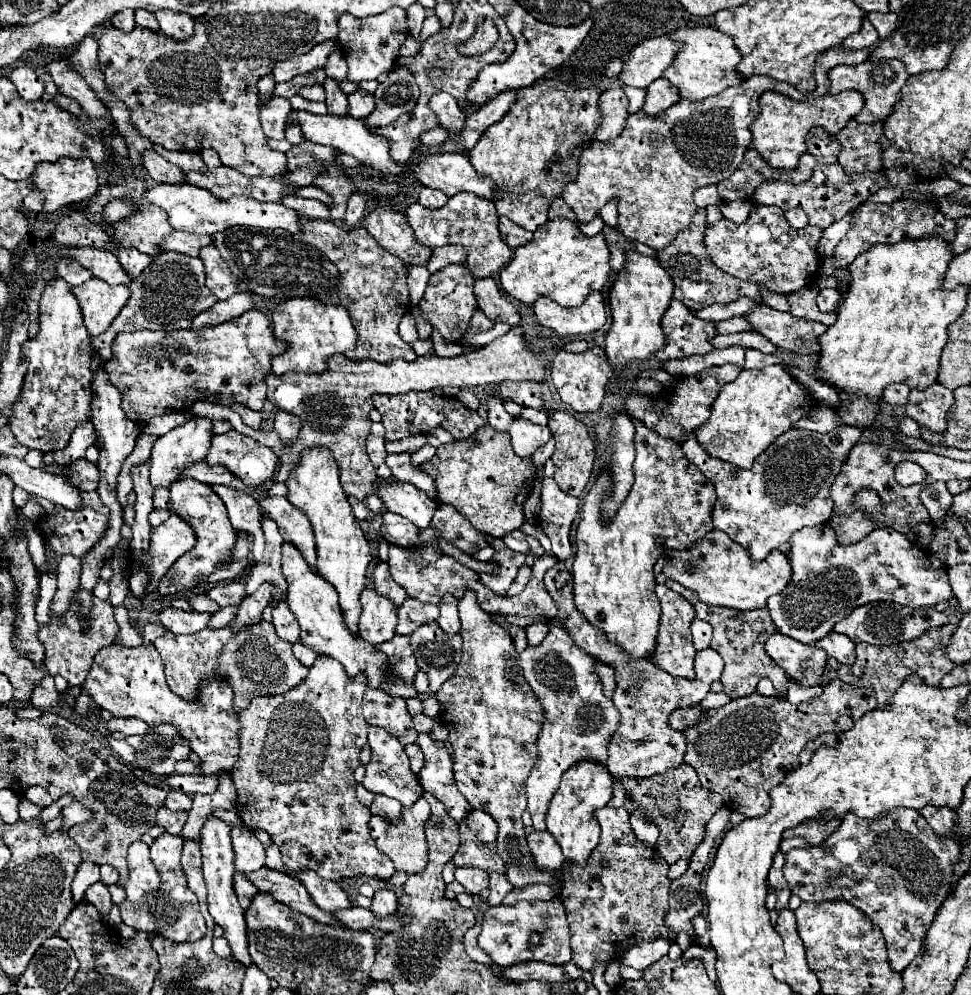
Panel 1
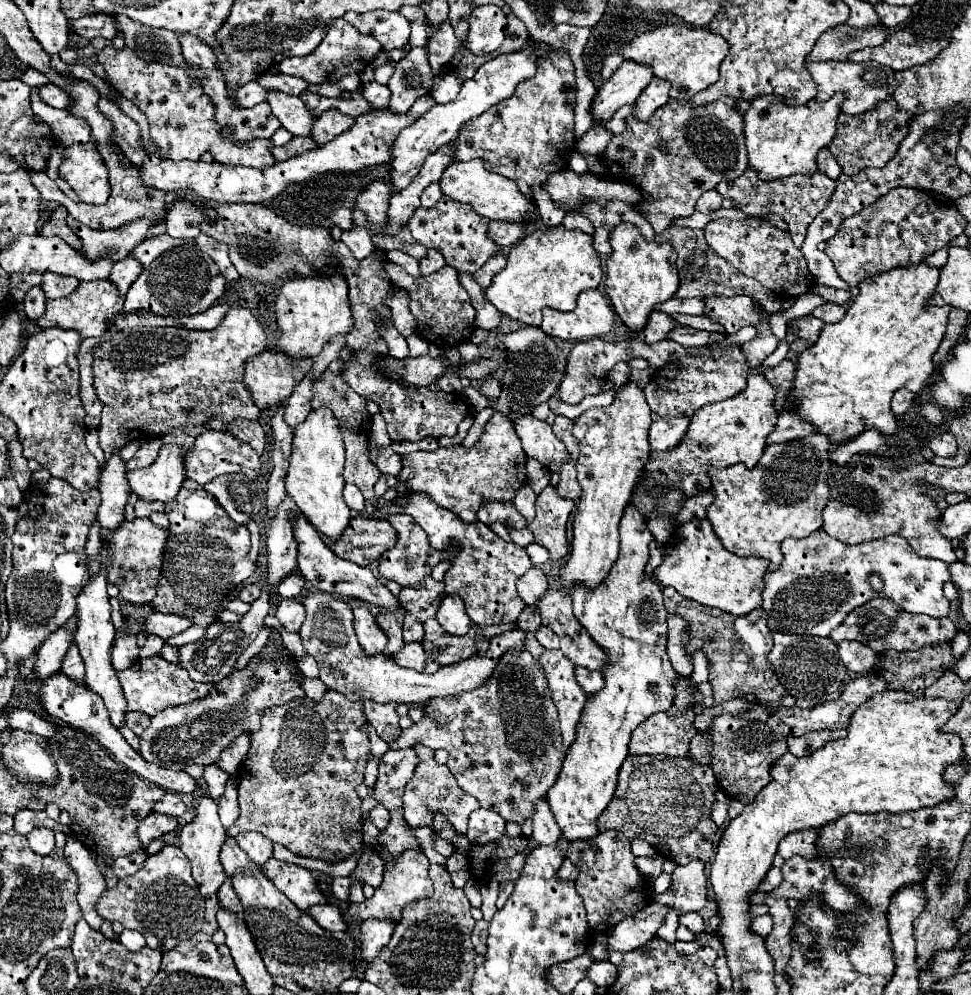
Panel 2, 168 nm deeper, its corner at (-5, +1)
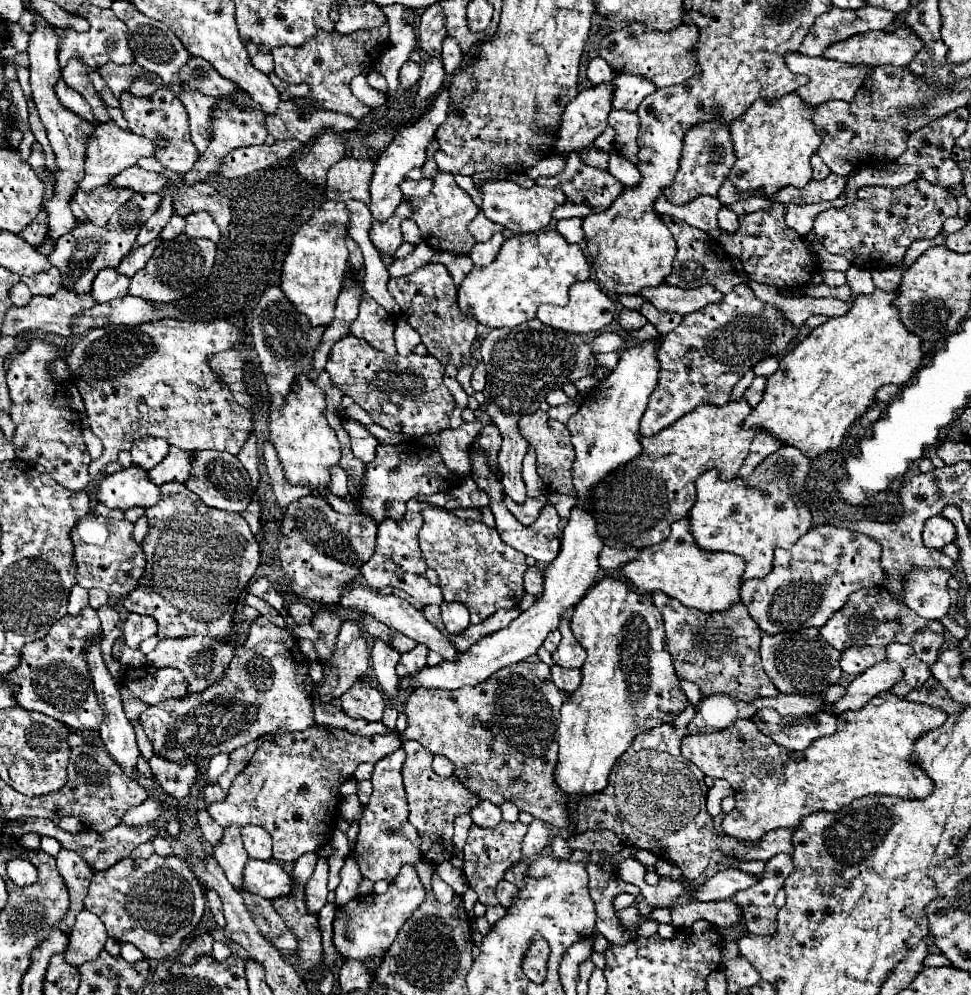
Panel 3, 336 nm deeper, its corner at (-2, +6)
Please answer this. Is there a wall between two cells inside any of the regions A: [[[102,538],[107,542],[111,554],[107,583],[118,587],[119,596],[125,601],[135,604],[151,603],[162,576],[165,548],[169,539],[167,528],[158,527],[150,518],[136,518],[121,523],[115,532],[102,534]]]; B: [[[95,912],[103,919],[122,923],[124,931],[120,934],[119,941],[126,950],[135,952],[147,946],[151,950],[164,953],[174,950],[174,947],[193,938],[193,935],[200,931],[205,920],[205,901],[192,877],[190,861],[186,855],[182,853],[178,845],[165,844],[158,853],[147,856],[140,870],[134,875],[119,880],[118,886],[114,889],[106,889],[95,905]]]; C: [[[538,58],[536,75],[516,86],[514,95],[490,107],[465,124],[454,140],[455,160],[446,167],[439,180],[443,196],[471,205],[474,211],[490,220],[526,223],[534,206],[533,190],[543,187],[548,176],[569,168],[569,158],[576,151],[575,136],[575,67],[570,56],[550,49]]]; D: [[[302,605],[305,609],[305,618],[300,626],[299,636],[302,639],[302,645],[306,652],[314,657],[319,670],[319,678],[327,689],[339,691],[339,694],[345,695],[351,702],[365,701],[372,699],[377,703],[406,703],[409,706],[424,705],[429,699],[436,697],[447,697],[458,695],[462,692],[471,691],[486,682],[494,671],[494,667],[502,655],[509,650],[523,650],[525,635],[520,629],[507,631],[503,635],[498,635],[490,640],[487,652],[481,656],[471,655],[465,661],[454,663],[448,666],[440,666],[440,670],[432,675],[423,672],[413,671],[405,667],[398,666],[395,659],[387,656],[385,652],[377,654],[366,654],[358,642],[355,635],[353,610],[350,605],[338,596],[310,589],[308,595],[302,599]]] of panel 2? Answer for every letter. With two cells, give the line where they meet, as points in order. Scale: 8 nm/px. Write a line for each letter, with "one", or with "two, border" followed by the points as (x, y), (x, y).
A: one
B: two, border (124, 928), (135, 929), (144, 939), (145, 945)
C: two, border (455, 160), (480, 158), (489, 170), (509, 178), (532, 200)
D: one

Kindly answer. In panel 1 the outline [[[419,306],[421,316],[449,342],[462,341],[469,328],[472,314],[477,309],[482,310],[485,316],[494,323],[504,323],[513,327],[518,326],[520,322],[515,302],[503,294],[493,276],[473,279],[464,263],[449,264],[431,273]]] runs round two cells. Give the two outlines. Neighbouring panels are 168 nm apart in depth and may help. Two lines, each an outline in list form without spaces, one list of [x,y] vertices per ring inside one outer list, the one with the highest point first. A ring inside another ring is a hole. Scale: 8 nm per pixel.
[[[464,263],[449,264],[441,270],[431,273],[428,284],[420,300],[421,316],[432,328],[440,332],[449,342],[461,342],[469,328],[472,314],[478,309],[473,293],[474,279]]]
[[[493,276],[474,279],[473,293],[478,309],[482,310],[489,320],[512,327],[518,326],[520,316],[515,302],[503,294]]]

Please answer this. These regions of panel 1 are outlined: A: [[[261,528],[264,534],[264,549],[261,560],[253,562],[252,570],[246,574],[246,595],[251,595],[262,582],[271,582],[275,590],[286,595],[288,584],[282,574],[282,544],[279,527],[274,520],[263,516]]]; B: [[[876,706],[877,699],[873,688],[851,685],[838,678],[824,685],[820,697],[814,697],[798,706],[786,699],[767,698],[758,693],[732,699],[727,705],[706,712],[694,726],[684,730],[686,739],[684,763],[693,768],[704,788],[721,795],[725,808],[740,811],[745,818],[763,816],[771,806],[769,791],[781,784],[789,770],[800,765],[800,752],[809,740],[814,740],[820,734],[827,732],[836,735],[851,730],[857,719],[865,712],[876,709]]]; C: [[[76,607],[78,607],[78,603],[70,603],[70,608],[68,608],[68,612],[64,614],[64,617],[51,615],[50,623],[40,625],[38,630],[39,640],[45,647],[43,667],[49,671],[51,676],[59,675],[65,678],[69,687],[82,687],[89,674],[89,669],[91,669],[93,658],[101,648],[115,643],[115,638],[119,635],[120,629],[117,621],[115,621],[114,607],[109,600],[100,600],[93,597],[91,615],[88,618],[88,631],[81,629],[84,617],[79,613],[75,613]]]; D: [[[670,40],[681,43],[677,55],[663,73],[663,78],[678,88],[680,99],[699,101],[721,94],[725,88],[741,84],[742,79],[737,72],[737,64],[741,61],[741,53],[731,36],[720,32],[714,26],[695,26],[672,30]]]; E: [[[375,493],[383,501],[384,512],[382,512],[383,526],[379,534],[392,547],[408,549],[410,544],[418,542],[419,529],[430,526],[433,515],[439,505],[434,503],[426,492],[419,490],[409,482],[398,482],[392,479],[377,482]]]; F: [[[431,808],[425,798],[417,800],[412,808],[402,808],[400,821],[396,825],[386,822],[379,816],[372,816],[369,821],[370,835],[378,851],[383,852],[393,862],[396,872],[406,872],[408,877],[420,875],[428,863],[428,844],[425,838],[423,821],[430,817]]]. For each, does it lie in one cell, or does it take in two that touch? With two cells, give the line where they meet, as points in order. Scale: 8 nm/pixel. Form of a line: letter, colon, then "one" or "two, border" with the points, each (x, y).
A: one
B: one
C: one
D: one
E: two, border (384, 510), (408, 519), (418, 529)
F: one

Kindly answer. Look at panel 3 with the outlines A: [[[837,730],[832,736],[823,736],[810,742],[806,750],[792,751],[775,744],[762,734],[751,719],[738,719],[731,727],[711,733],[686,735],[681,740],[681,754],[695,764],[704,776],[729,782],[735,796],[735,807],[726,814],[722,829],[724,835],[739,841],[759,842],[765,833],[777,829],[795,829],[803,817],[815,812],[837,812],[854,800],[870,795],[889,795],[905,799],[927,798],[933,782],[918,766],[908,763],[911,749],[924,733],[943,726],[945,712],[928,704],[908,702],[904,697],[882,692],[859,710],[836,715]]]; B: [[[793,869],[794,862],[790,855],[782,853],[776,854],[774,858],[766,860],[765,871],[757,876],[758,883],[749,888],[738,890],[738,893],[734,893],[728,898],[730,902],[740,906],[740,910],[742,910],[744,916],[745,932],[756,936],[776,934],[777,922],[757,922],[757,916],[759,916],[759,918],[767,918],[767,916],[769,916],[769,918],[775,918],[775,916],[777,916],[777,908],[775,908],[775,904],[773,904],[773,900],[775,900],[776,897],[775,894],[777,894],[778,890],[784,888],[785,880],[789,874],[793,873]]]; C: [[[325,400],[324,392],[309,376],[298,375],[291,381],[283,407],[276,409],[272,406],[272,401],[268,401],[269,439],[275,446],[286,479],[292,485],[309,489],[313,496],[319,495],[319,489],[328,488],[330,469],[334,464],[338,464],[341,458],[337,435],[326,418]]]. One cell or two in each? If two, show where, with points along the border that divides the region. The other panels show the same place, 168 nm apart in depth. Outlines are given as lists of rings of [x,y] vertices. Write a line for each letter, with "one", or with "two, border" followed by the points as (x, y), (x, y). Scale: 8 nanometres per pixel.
A: one
B: one
C: one

